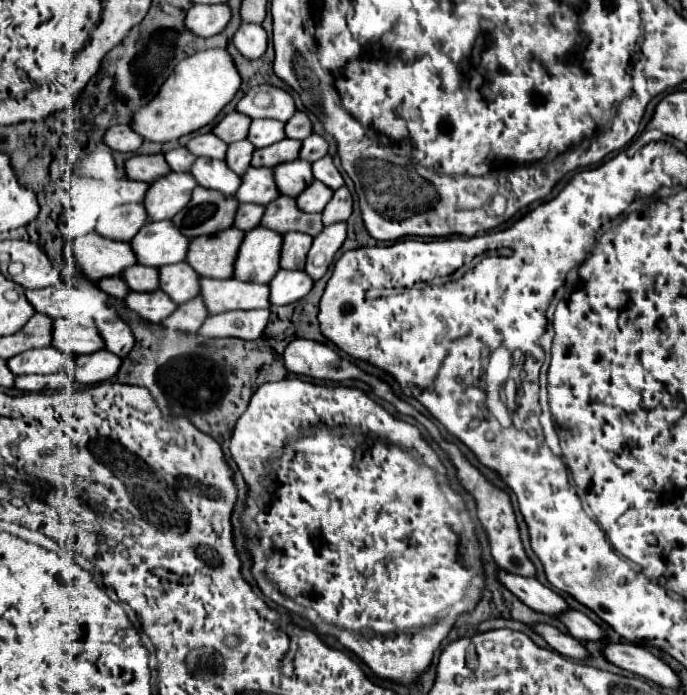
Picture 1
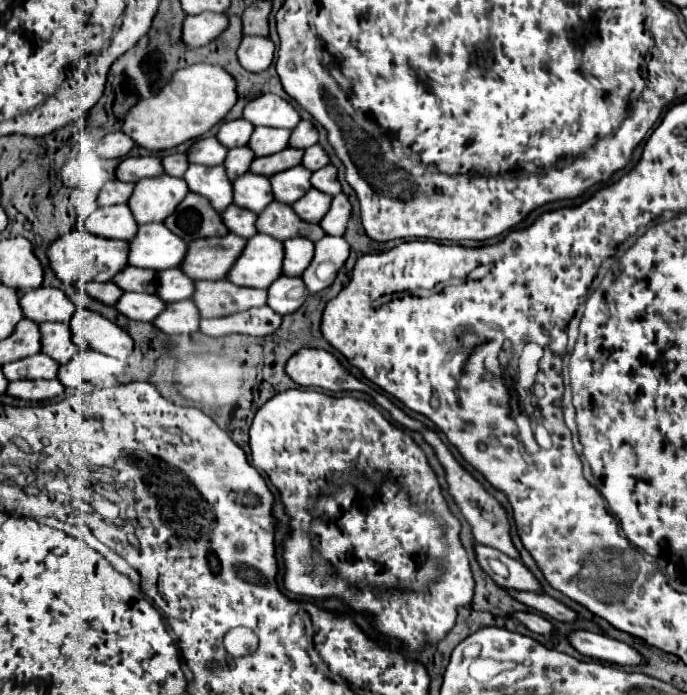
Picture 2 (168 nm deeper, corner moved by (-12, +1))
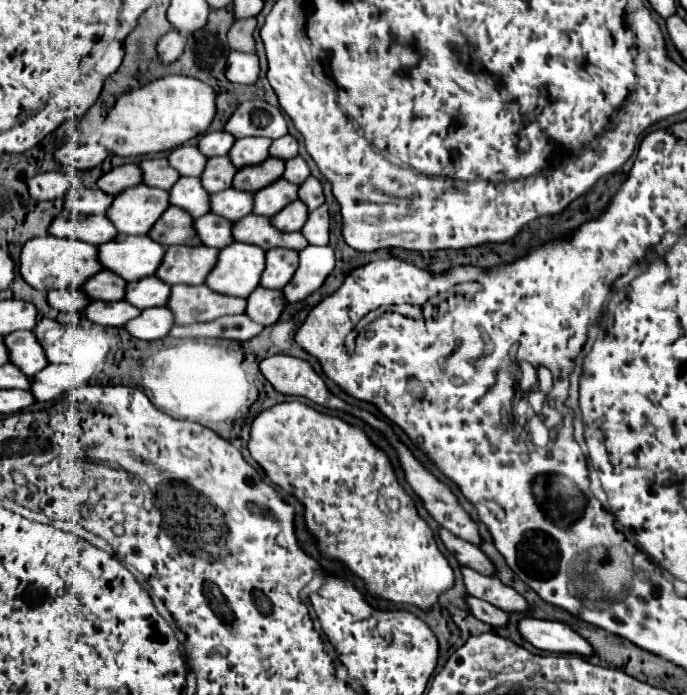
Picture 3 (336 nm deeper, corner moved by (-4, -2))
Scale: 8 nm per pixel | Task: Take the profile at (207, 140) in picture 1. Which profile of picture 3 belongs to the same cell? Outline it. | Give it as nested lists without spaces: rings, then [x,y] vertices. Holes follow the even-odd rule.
[[[182,145],[182,147],[176,147],[168,155],[168,161],[170,161],[170,165],[182,177],[200,177],[208,159],[198,151],[198,147],[194,147],[194,145]]]

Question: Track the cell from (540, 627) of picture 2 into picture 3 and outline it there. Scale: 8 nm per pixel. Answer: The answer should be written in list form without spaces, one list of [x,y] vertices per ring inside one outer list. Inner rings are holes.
[[[466,595],[466,605],[468,605],[468,611],[476,619],[480,619],[480,621],[492,625],[492,627],[502,627],[502,625],[508,623],[508,615],[502,609],[496,609],[494,605],[490,605],[490,603],[482,601],[482,599]]]

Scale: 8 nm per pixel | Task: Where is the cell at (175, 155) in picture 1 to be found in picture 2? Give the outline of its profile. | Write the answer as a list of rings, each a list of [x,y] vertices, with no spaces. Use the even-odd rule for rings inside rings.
[[[170,154],[170,156],[162,158],[162,164],[164,164],[164,172],[168,176],[180,178],[180,176],[184,176],[184,172],[186,172],[186,168],[188,168],[190,162],[188,162],[186,154]]]

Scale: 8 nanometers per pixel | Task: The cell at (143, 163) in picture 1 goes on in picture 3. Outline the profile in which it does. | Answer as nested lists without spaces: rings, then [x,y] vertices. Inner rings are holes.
[[[122,165],[112,169],[110,173],[98,179],[98,187],[108,195],[118,195],[128,187],[136,187],[140,183],[140,167],[136,165]]]

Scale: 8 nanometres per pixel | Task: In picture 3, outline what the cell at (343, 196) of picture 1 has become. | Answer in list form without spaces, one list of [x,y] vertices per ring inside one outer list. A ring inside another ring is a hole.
[[[322,205],[310,211],[308,221],[302,227],[302,235],[310,245],[328,245],[328,207]]]

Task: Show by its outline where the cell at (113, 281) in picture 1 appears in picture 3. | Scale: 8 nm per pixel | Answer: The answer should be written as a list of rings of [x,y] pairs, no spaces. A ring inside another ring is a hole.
[[[56,289],[48,291],[48,305],[56,311],[80,311],[90,303],[90,299],[80,291]]]

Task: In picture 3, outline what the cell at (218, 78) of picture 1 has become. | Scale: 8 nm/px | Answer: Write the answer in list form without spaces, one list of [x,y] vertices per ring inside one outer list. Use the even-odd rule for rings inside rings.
[[[166,75],[118,97],[116,105],[104,119],[100,143],[106,151],[120,157],[154,155],[160,151],[170,151],[196,135],[206,133],[214,115],[216,105],[212,87],[194,77]]]

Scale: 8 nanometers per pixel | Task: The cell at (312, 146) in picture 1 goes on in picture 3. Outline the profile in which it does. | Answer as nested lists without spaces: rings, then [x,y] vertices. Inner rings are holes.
[[[298,155],[294,159],[288,159],[286,161],[286,169],[284,169],[284,179],[288,179],[290,183],[296,183],[296,185],[302,185],[306,181],[306,177],[310,175],[310,169],[306,165],[306,161]]]

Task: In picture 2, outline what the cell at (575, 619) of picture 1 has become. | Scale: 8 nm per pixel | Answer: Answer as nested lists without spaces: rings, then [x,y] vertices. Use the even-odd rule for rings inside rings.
[[[508,590],[516,600],[520,600],[522,604],[526,604],[528,608],[532,610],[538,610],[546,616],[550,616],[552,620],[560,620],[560,622],[576,622],[578,620],[578,614],[568,608],[566,604],[558,602],[556,598],[548,596],[548,594],[534,594],[534,592],[512,592]]]

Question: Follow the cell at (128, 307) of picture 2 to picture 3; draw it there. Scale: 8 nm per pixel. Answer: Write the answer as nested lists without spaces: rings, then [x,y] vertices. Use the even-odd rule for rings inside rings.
[[[90,301],[88,307],[84,307],[78,313],[84,315],[92,323],[110,325],[110,327],[122,327],[126,321],[140,315],[140,311],[136,307],[132,307],[130,303],[126,303],[126,301],[116,301],[116,303]]]

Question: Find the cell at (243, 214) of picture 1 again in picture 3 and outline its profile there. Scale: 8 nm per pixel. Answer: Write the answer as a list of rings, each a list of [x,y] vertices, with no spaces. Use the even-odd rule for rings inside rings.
[[[214,213],[202,215],[200,219],[194,219],[194,227],[196,227],[196,233],[200,235],[202,245],[206,245],[206,247],[224,249],[226,245],[230,245],[234,241],[232,223],[220,215],[214,215]]]

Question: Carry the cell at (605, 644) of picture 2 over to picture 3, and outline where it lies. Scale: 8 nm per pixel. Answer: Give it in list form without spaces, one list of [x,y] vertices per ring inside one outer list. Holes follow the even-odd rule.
[[[524,617],[518,623],[518,633],[524,641],[528,641],[540,651],[574,653],[582,657],[590,657],[594,653],[588,641],[584,641],[576,631],[572,631],[566,623],[560,621]]]

